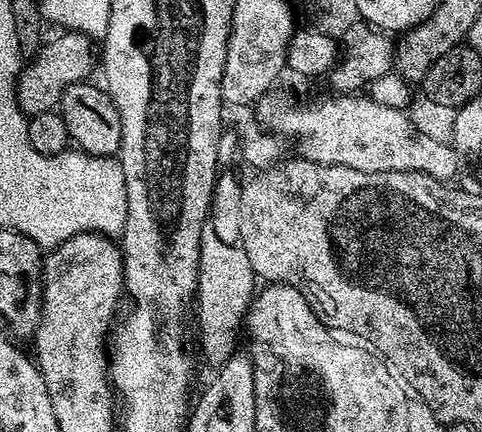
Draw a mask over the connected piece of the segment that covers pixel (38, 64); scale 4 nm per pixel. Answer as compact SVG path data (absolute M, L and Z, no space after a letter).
M61 32L58 35L50 42L48 39L39 53L32 55L21 67L21 75L17 78L17 103L26 116L57 110L65 89L76 82L86 81L89 73L95 70L94 39L76 32Z

